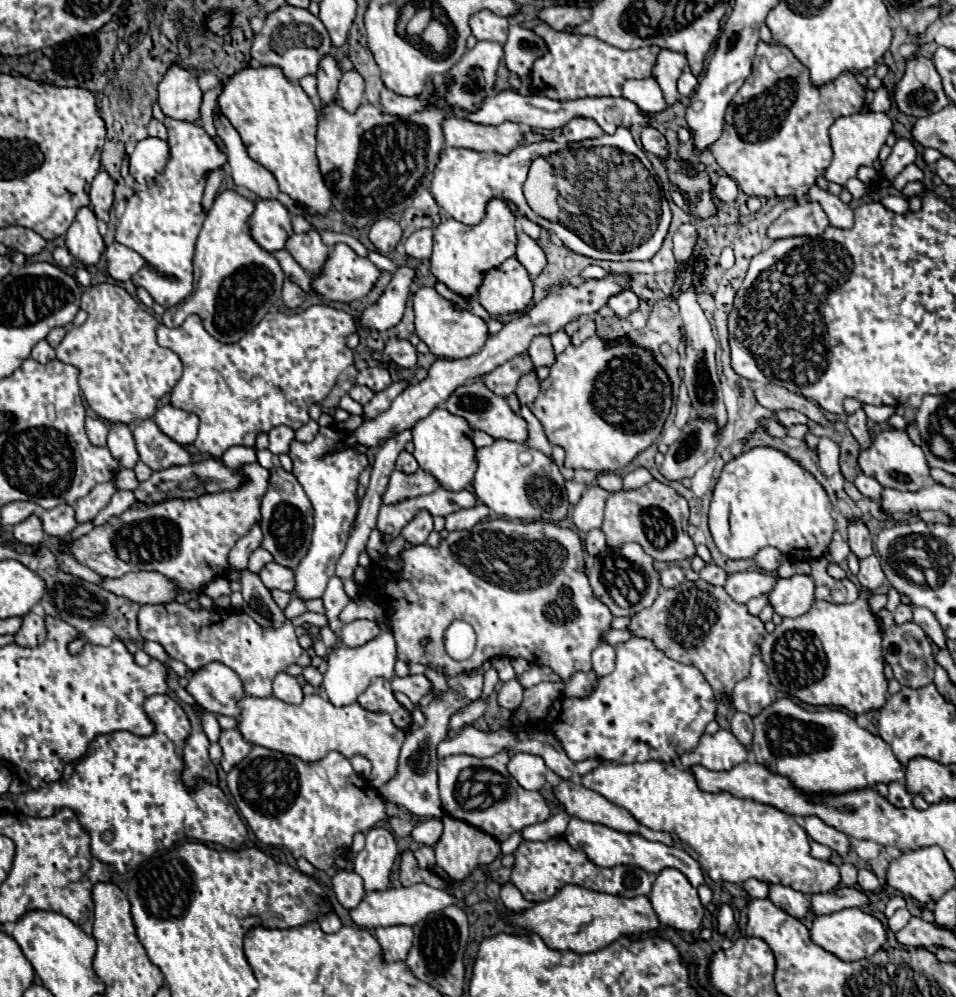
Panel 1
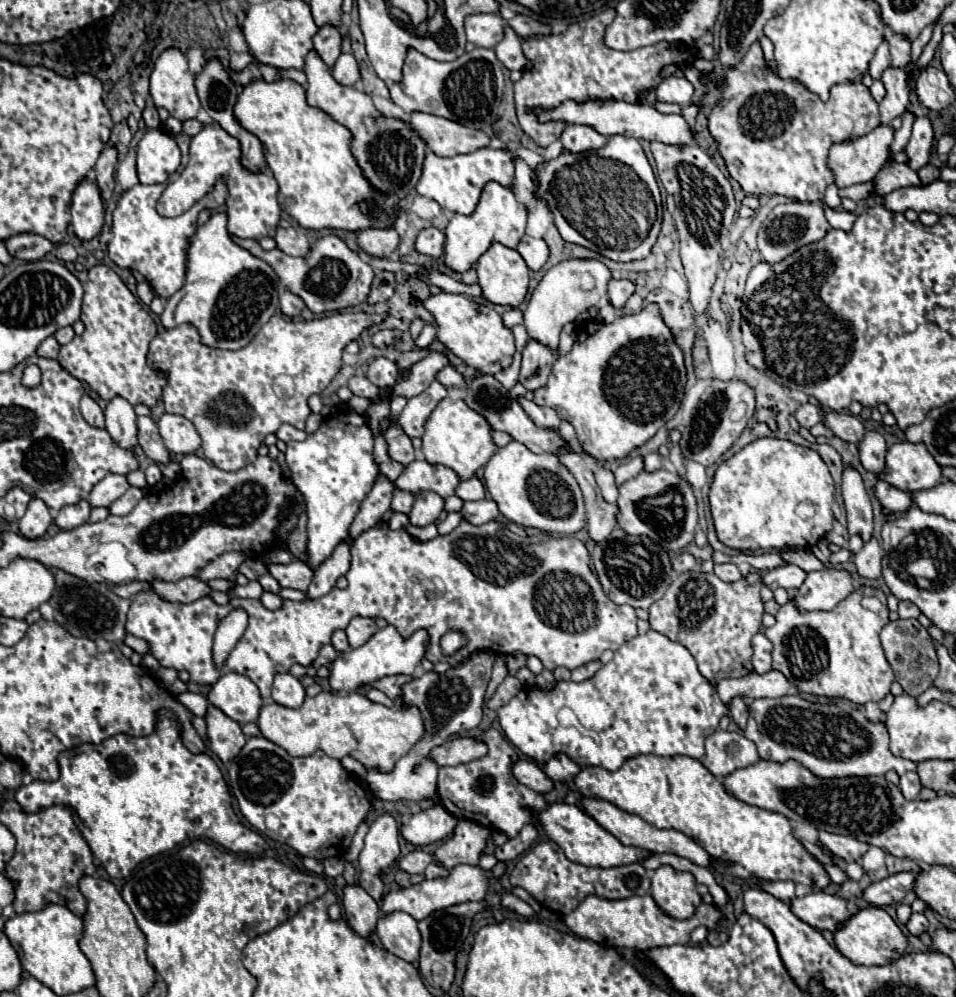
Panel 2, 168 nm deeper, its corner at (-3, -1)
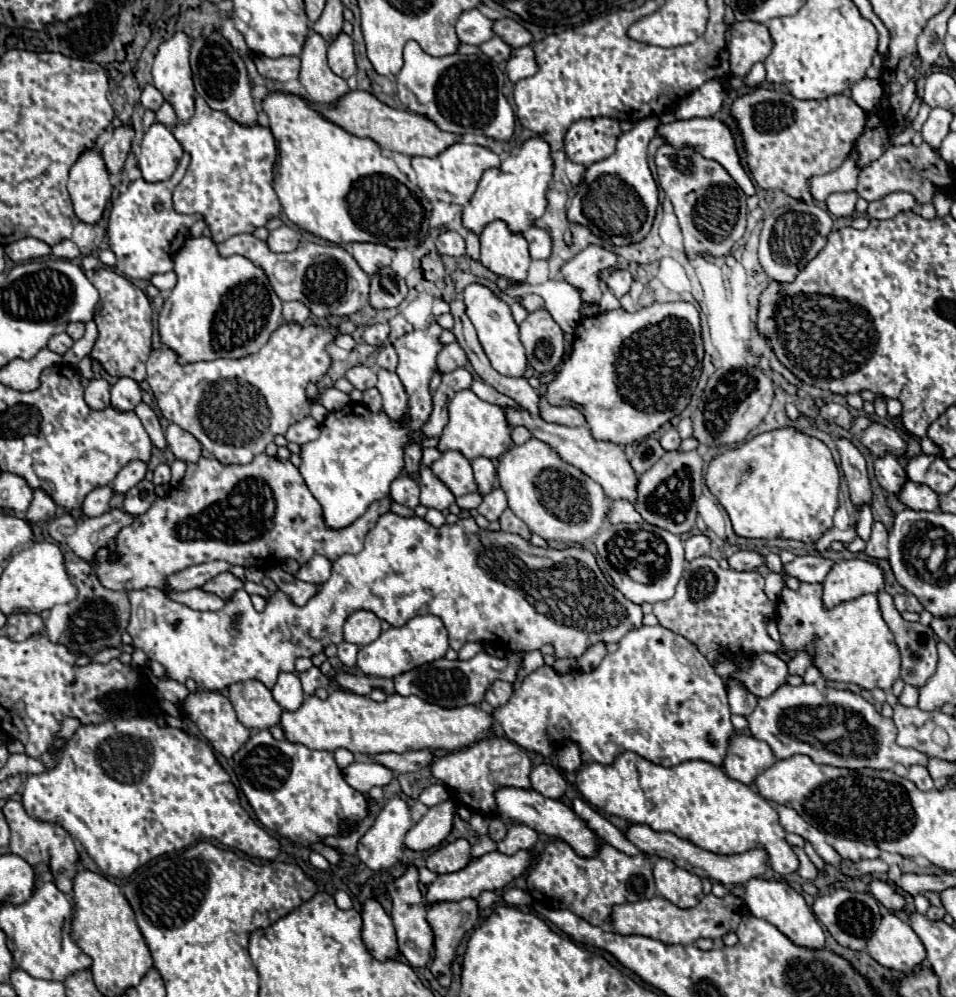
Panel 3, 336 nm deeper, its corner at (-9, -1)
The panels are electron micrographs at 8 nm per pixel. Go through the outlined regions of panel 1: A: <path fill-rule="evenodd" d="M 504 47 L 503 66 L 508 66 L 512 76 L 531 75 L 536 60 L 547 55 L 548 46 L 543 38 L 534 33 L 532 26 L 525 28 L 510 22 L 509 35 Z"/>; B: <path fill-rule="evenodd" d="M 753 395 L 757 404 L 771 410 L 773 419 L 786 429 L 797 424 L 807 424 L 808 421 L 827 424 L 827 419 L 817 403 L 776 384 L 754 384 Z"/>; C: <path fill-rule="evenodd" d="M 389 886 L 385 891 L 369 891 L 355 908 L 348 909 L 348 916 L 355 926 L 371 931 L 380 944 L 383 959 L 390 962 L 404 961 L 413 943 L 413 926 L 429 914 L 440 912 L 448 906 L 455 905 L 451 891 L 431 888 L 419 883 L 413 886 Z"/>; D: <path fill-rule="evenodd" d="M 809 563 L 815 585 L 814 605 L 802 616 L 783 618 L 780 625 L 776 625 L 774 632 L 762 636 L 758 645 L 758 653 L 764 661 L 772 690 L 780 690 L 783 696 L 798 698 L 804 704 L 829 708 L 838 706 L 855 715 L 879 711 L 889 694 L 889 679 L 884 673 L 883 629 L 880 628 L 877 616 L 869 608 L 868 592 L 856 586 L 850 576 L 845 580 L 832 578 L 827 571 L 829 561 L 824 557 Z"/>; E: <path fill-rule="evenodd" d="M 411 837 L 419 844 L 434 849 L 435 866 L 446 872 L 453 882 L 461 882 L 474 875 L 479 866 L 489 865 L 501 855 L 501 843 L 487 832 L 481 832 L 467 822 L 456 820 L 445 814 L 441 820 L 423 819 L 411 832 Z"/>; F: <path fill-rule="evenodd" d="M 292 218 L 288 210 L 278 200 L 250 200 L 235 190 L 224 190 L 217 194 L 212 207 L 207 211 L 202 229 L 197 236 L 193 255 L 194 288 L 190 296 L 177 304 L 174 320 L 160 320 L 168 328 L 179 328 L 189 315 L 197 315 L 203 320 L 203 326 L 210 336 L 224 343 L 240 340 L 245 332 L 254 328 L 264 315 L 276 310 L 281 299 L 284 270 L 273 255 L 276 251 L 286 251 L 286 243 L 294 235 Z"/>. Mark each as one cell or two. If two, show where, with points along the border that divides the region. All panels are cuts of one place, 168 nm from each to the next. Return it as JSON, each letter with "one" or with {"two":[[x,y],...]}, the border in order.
{"A":"one","B":{"two":[[773,413],[777,409],[790,408],[801,411],[809,420]]},"C":{"two":[[412,927],[396,924],[378,926],[371,931]]},"D":{"two":[[862,590],[857,598],[850,602],[836,603],[821,599],[815,601]]},"E":{"two":[[441,820],[442,833],[433,846],[434,848]]},"F":{"two":[[255,200],[253,211],[247,222],[249,233],[265,250],[272,253]]}}

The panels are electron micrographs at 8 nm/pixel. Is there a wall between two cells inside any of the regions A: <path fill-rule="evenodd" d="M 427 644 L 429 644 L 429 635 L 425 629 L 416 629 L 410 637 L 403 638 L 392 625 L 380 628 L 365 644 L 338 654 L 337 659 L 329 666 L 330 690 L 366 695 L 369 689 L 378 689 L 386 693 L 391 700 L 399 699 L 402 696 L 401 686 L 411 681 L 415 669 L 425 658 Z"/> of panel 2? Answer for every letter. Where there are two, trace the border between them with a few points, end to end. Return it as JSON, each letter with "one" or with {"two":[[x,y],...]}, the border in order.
{"A":{"two":[[411,676],[400,673],[383,676],[373,682],[363,684],[357,691]]}}

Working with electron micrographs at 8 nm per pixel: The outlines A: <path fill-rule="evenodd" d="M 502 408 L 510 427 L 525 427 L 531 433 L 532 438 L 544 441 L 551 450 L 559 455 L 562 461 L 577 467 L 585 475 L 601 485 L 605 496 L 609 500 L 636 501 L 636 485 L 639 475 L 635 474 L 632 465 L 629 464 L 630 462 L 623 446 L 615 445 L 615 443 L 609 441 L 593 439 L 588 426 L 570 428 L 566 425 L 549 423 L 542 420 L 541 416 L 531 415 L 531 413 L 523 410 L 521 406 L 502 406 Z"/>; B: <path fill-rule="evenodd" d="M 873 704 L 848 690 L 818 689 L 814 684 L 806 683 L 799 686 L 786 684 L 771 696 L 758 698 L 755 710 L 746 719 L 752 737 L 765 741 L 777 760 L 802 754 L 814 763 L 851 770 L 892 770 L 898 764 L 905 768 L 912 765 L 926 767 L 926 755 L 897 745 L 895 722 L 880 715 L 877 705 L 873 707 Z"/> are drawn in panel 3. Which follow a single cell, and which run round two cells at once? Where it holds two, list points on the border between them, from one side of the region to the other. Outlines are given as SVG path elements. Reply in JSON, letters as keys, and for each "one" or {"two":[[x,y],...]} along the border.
{"A":"one","B":"one"}

